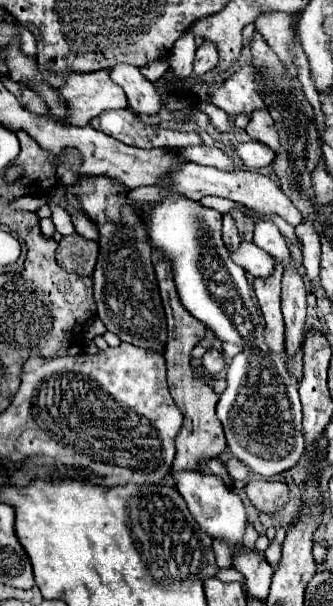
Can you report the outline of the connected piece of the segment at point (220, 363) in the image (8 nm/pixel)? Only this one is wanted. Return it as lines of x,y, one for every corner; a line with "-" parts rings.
215,348
207,350
203,356
203,370
207,370
209,374
219,374
223,368
225,368
225,356

